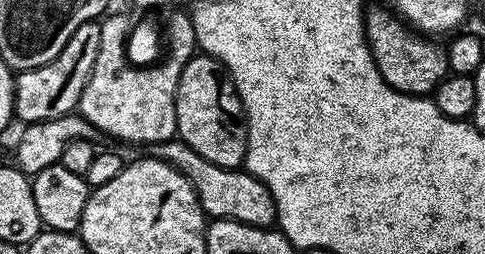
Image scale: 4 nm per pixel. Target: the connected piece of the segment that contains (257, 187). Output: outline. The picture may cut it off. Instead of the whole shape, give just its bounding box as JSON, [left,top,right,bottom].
[147,137,277,229]

